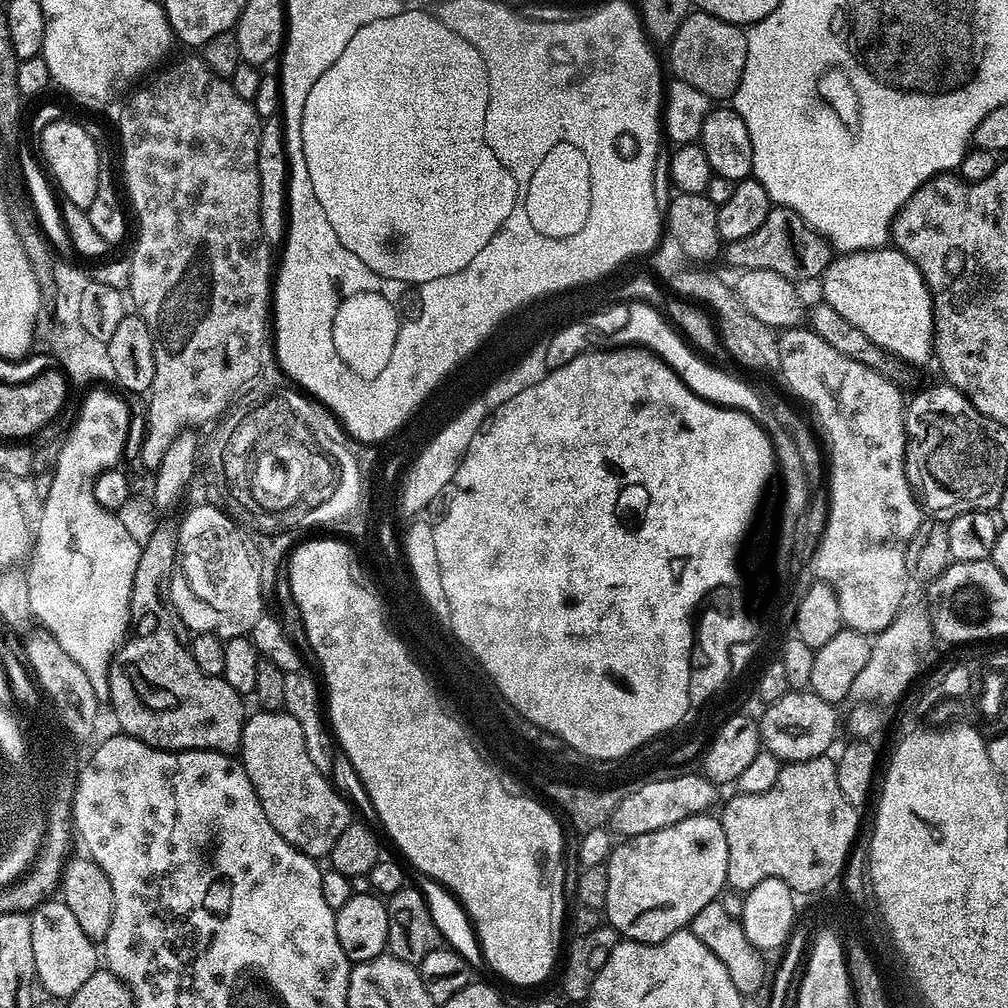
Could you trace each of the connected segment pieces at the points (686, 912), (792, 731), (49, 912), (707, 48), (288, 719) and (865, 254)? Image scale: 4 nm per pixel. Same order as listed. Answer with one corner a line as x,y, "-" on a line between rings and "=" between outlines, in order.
715,815
682,818
682,822
674,822
674,826
621,839
609,854
606,867
608,881
602,912
607,923
625,940
636,940
639,944
660,944
670,938
670,934
687,929
702,906
719,901
728,882
726,834
722,834
722,826
=
789,690
782,698
763,709
764,717
759,717
760,738
763,747
772,752
781,762
809,760
815,756
823,756
829,751
832,739
836,736
836,711
833,705
818,698
811,690
=
53,898
47,900
45,904
34,909
30,915
32,917
30,938
34,938
34,966
36,967
36,978
39,987
44,987
49,992
47,994
49,997
60,1002
67,1001
68,997
72,996
86,983
86,978
90,978
90,974
97,972
97,945
90,938
86,938
84,931
78,927
78,922
74,919
70,906
66,906
63,899
=
699,10
688,13
686,22
678,26
678,34
667,45
668,60
672,63
671,75
675,79
694,86
694,90
702,90
713,102
727,101
738,90
738,82
742,82
742,70
746,66
746,46
748,33
739,24
731,24
722,18
714,18
714,14
706,14
=
256,710
253,716
251,713
244,721
238,759
258,794
258,802
262,802
262,810
266,810
266,818
270,818
270,826
274,826
274,830
278,830
278,834
282,834
282,838
286,838
290,846
307,856
327,857
334,842
338,842
338,834
342,834
342,830
346,830
346,826
353,823
354,812
348,801
336,791
331,779
323,776
318,766
310,762
310,754
306,751
306,738
302,738
302,726
298,726
298,718
283,710
=
894,246
845,252
831,259
824,273
819,277
820,292
823,303
834,306
842,318
849,320
853,326
858,326
872,344
886,349
891,356
897,356
909,366
924,364
934,356
936,342
936,327
934,326
934,306
932,295
914,262
906,258

